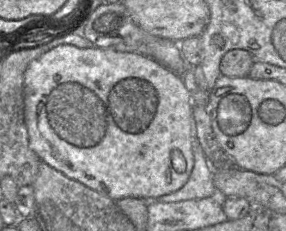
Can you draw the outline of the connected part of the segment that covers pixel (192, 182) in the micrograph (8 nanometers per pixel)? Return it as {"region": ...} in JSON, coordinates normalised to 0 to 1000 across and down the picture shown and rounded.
{"region":[[[682,615],[671,645],[678,723],[647,801],[605,835],[549,857],[542,870],[605,879],[647,866],[759,853],[762,835],[745,797],[748,736],[727,714],[696,615]]]}

